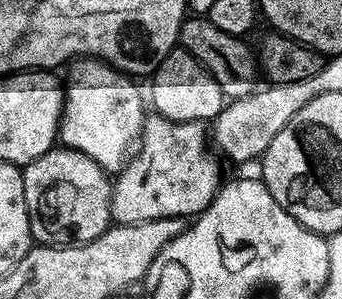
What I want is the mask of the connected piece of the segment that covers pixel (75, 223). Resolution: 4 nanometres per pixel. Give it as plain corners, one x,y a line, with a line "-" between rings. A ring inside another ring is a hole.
53,147
23,166
26,207
33,242
41,245
84,245
113,224
112,181
90,155

